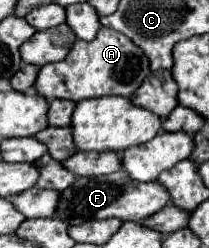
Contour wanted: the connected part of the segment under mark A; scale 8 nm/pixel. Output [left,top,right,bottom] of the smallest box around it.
[36,27,150,103]

